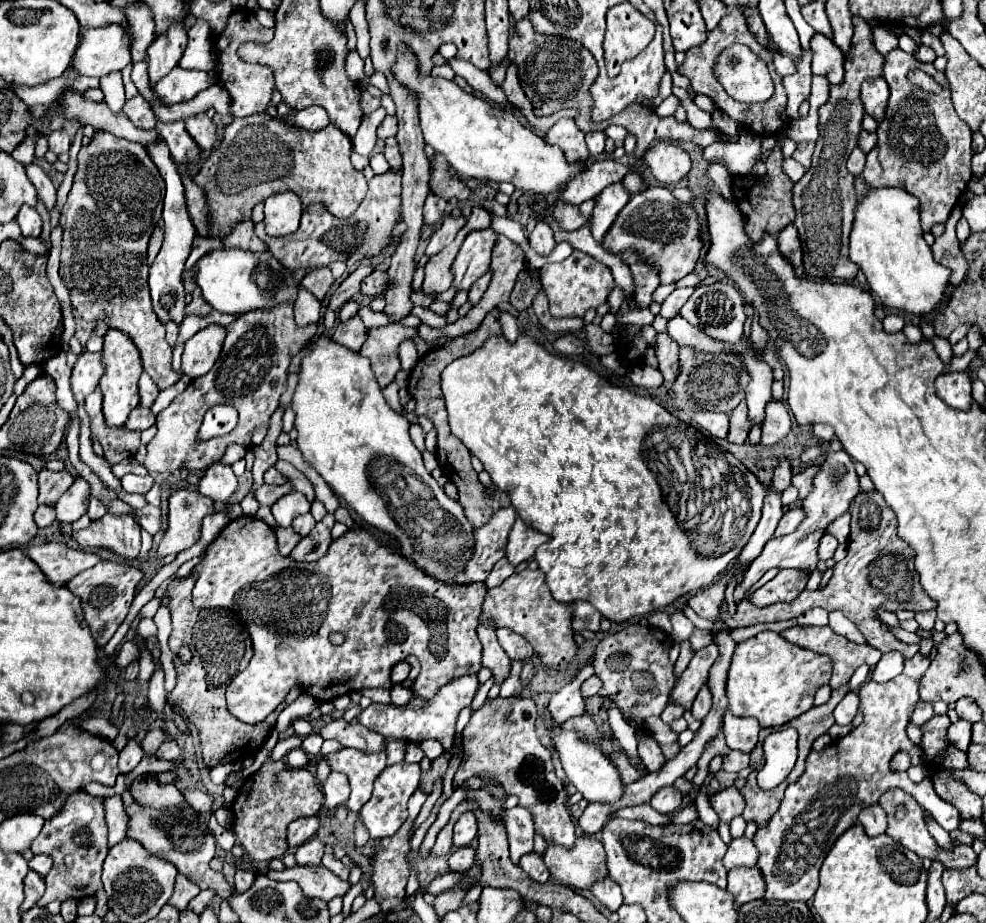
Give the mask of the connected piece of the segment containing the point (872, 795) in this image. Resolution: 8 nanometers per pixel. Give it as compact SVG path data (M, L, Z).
M918 651L914 657L904 661L904 671L890 679L890 683L864 683L858 693L864 721L846 737L832 741L824 751L810 751L806 771L796 783L788 785L778 811L754 835L754 843L760 853L756 867L762 871L766 881L766 899L812 899L818 889L820 865L834 841L856 823L856 817L864 807L878 803L878 797L894 785L900 785L902 791L910 793L928 813L940 815L946 831L960 827L962 819L958 811L954 811L950 803L942 803L928 781L922 785L912 783L906 773L894 773L888 765L898 751L908 751L912 765L924 763L924 752L908 739L906 725L914 703L920 701L918 679L924 675L928 665L930 657L924 657Z

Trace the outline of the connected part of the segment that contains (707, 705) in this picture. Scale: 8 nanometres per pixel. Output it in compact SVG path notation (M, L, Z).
M703 685L696 699L694 699L694 705L692 705L692 715L699 719L703 718L708 714L712 707L712 695L706 685Z

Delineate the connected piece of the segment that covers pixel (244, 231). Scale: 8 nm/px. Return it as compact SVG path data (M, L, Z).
M240 221L232 227L230 235L226 235L224 239L226 247L240 247L246 251L266 251L266 245L254 235L254 223L252 221Z

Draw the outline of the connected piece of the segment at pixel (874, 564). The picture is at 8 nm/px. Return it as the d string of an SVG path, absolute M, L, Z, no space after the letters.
M874 489L870 493L860 493L854 501L852 501L852 529L850 529L850 543L848 543L848 555L846 559L838 561L836 567L834 567L834 575L830 579L830 583L826 585L824 591L802 591L792 603L774 603L774 605L768 605L768 607L756 607L752 605L748 599L742 599L742 603L738 603L738 611L736 615L731 617L728 613L727 602L724 601L720 609L720 620L724 623L728 623L730 627L748 627L748 625L754 625L754 623L768 623L768 621L786 621L786 619L794 619L794 617L800 617L804 615L806 611L814 609L814 607L822 607L826 611L842 611L844 615L860 631L862 635L866 637L866 641L880 649L882 653L888 653L888 651L900 651L904 657L910 657L918 651L918 645L904 645L900 643L890 631L886 631L878 617L876 617L876 607L884 607L888 611L898 611L898 609L910 609L910 611L928 611L928 609L936 609L936 601L930 599L930 595L926 595L926 591L922 589L920 581L918 581L918 573L914 569L914 549L902 541L898 535L896 535L896 515L894 511L886 505L884 497Z

